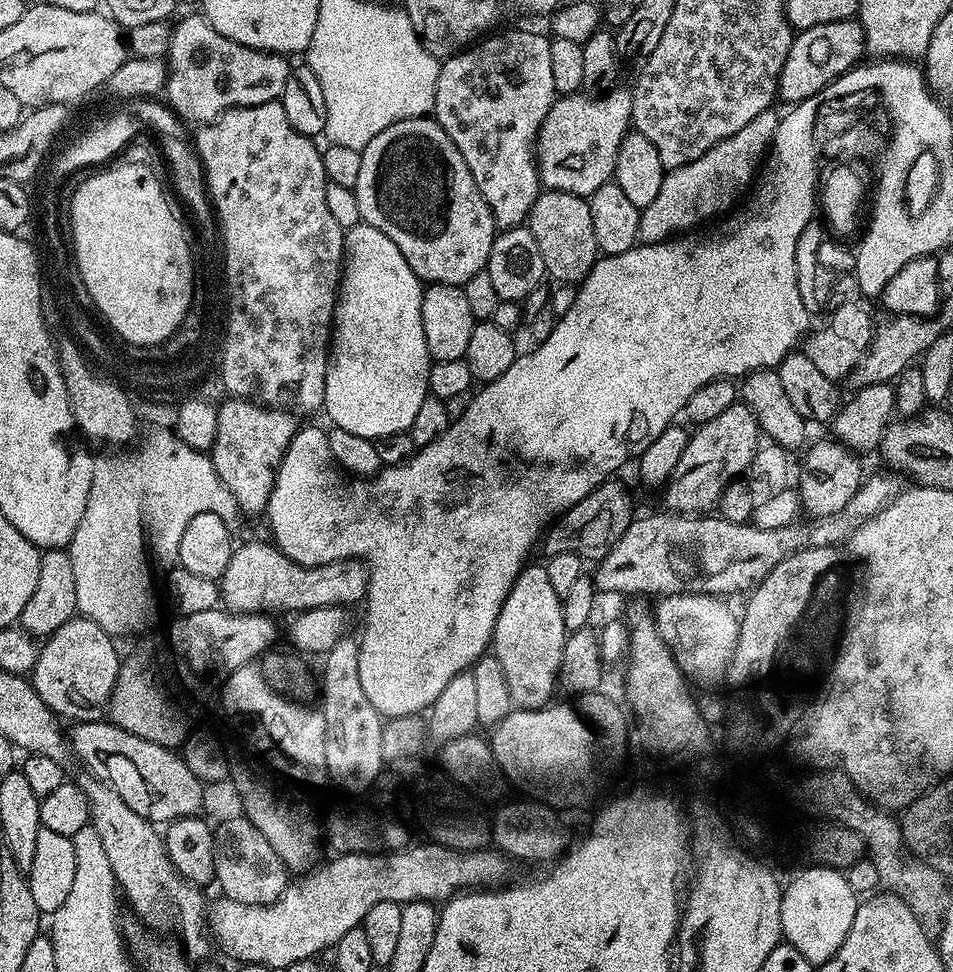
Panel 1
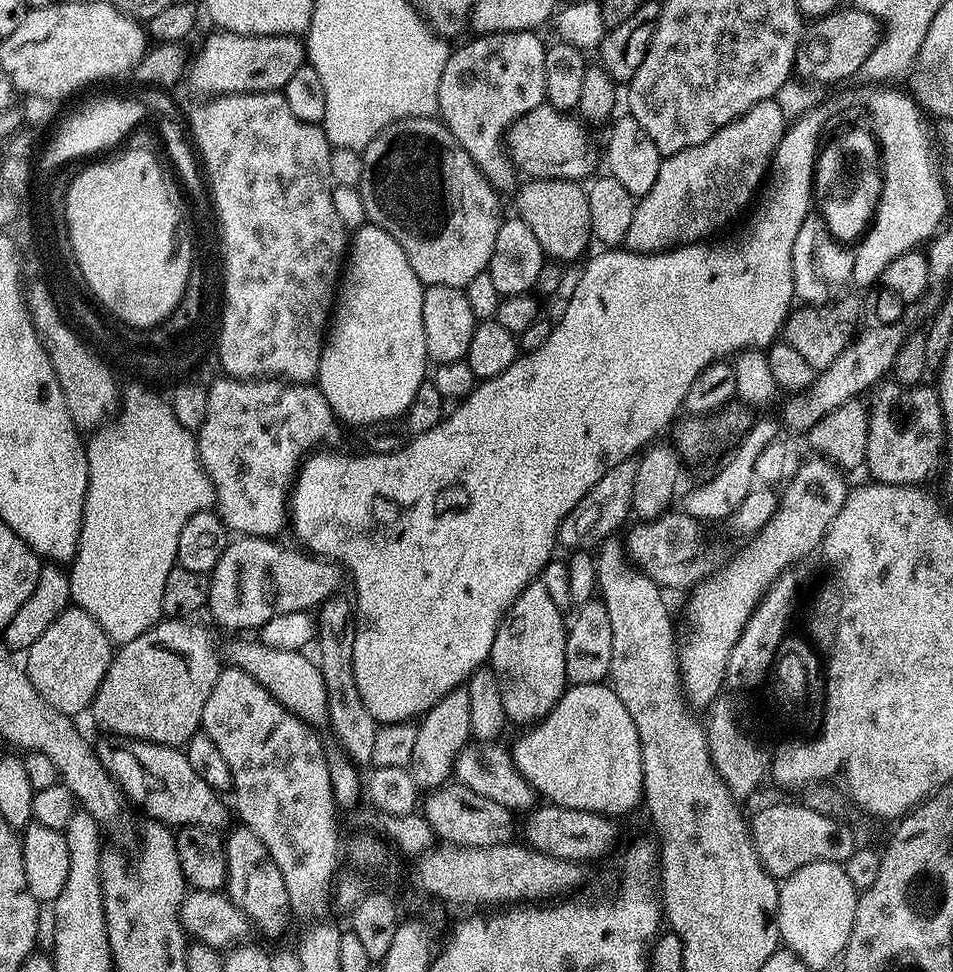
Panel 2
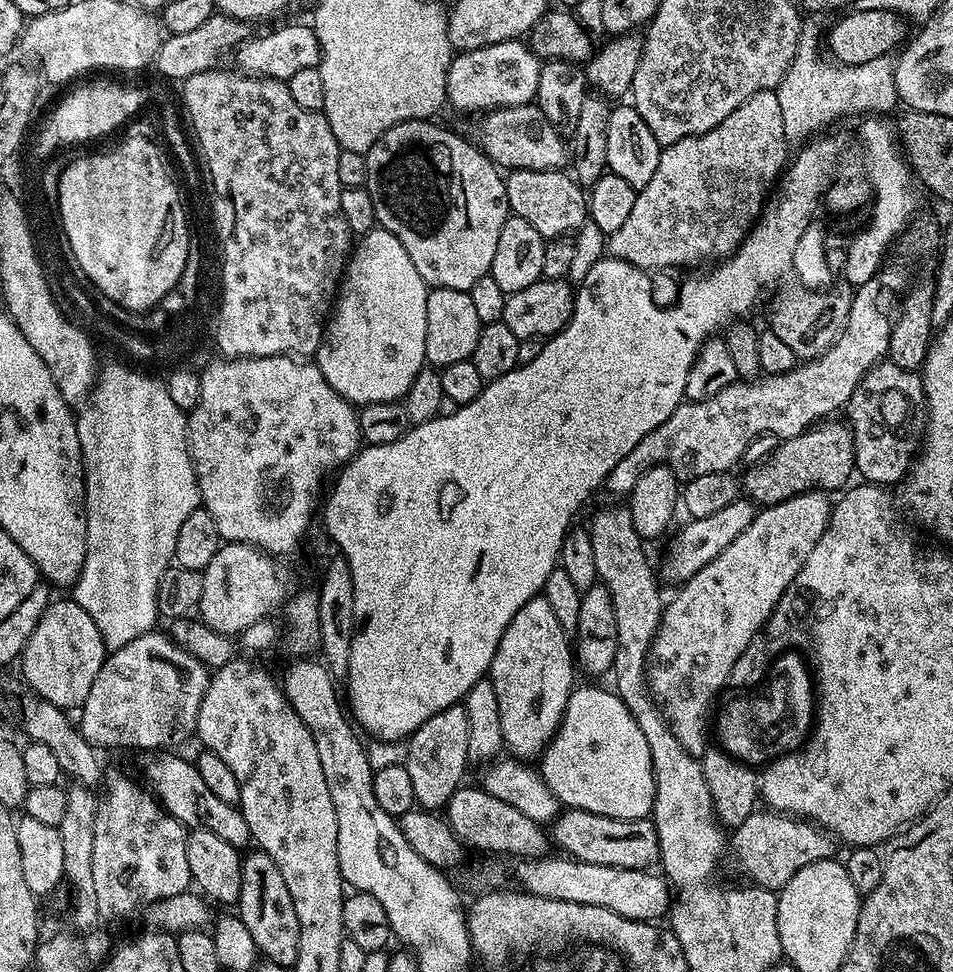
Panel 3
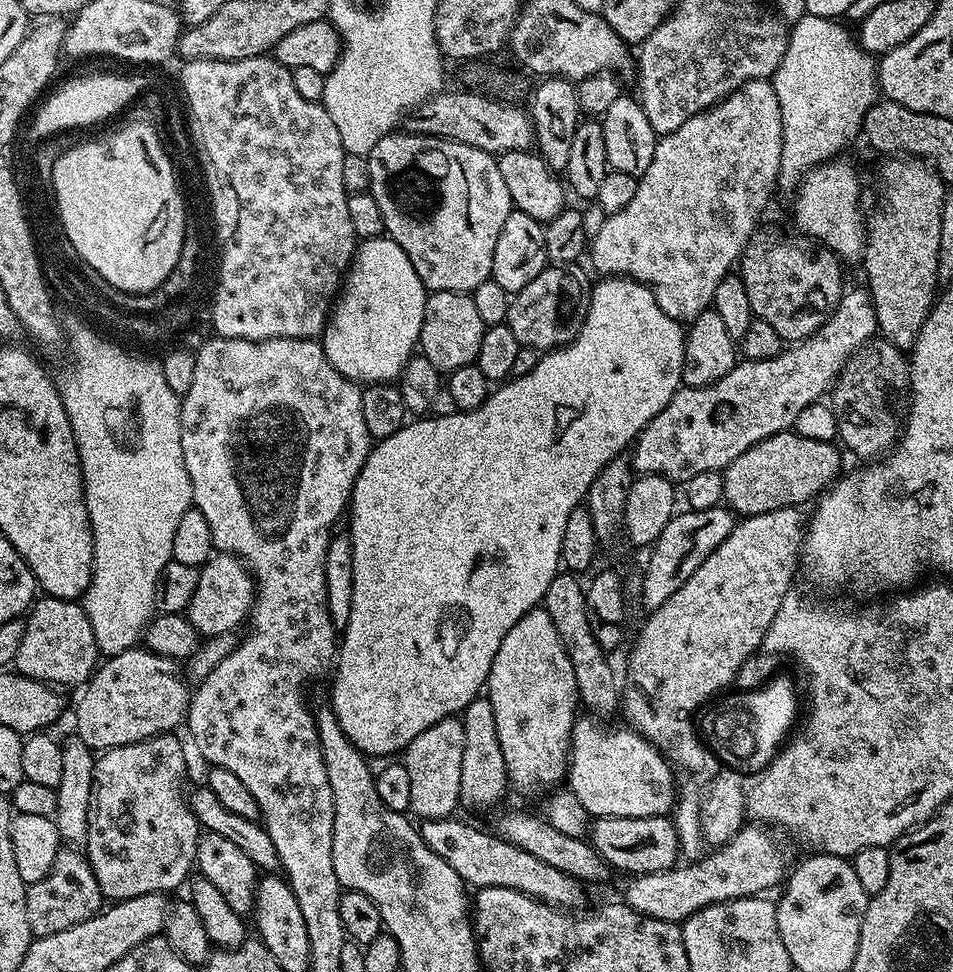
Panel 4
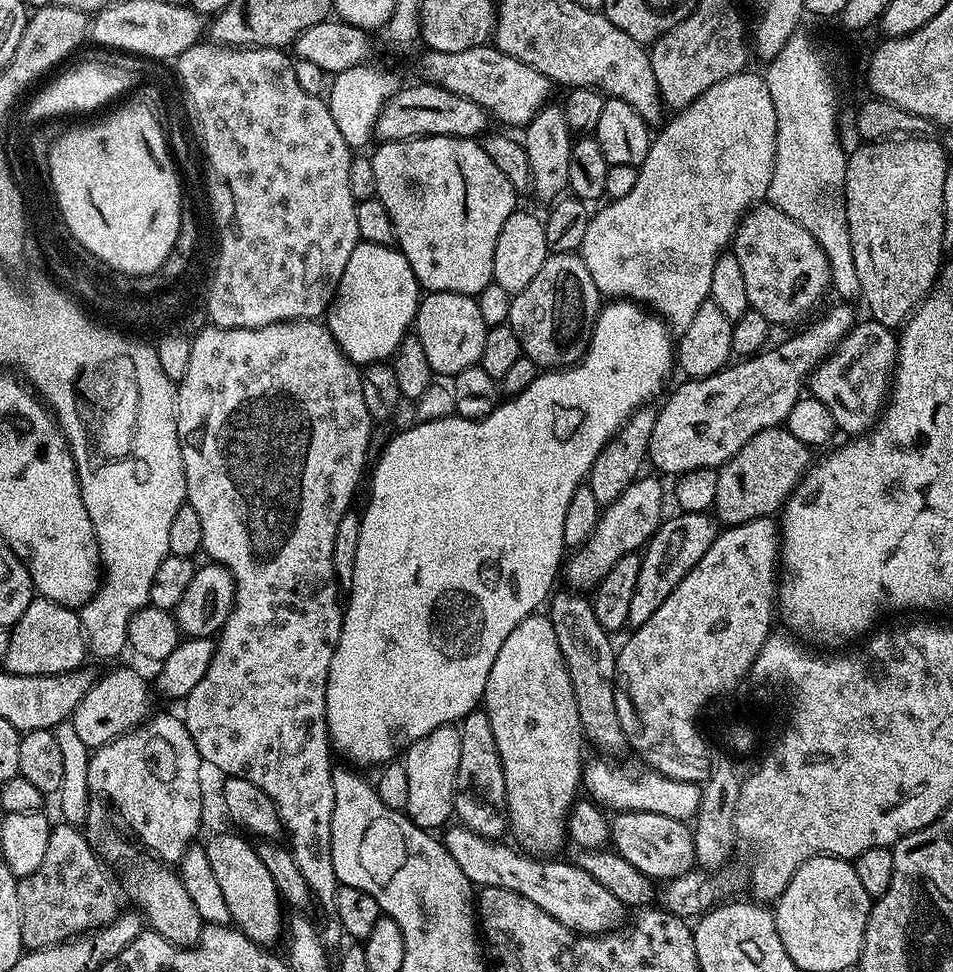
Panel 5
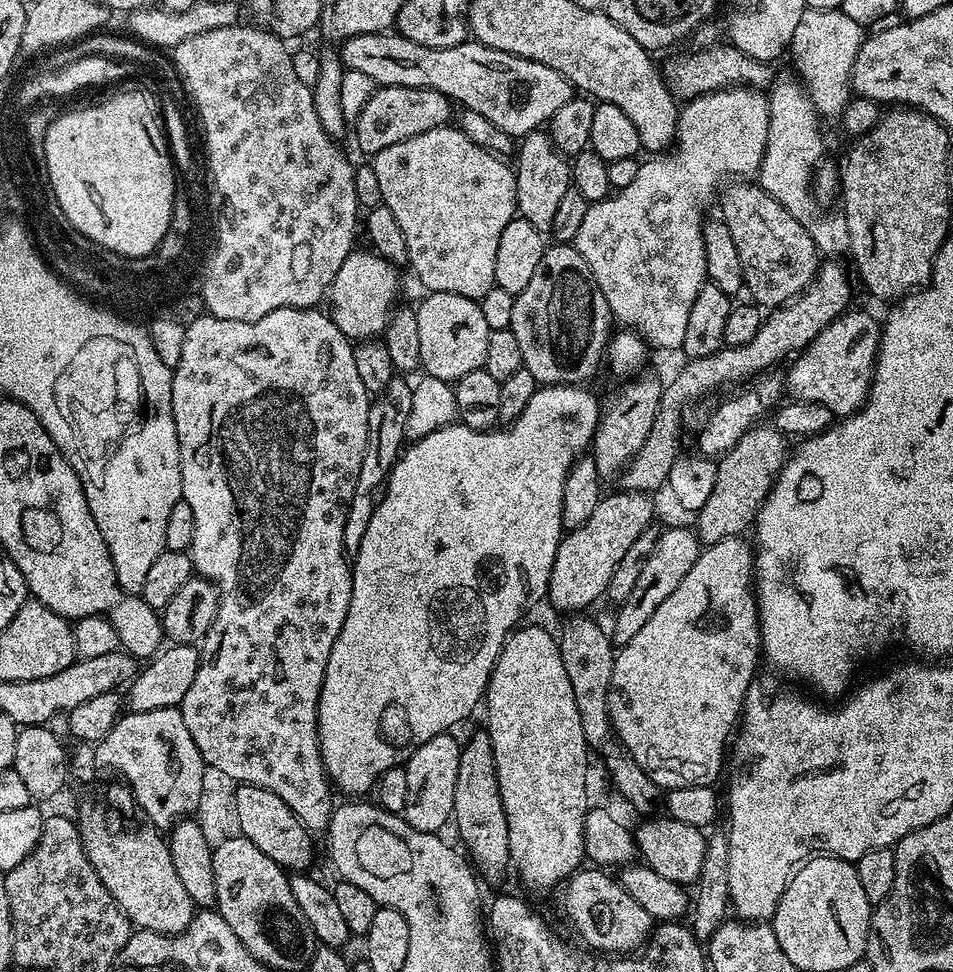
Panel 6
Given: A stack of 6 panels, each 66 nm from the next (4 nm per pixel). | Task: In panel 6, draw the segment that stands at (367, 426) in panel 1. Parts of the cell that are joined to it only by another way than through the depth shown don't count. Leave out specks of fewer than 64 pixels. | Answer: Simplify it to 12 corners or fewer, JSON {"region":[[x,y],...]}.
{"region":[[354,250],[326,308],[347,340],[387,328],[397,265]]}

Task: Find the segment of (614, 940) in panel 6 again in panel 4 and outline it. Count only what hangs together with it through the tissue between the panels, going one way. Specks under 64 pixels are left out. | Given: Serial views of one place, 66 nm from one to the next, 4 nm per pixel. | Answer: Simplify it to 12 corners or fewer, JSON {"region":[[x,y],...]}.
{"region":[[456,819],[420,820],[426,846],[476,890],[585,907],[585,885]]}

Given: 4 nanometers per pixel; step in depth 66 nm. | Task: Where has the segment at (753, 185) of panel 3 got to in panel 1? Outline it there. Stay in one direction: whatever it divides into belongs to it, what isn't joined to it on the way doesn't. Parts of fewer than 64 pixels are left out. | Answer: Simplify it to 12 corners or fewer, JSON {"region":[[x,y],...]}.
{"region":[[769,110],[665,171],[640,240],[663,244],[751,189],[780,116]]}

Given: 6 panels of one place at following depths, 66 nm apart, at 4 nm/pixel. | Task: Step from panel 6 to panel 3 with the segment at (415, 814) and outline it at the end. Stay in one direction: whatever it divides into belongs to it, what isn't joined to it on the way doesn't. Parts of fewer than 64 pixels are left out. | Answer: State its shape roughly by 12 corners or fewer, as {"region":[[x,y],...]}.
{"region":[[460,704],[422,722],[402,760],[424,810],[440,810],[470,767]]}

